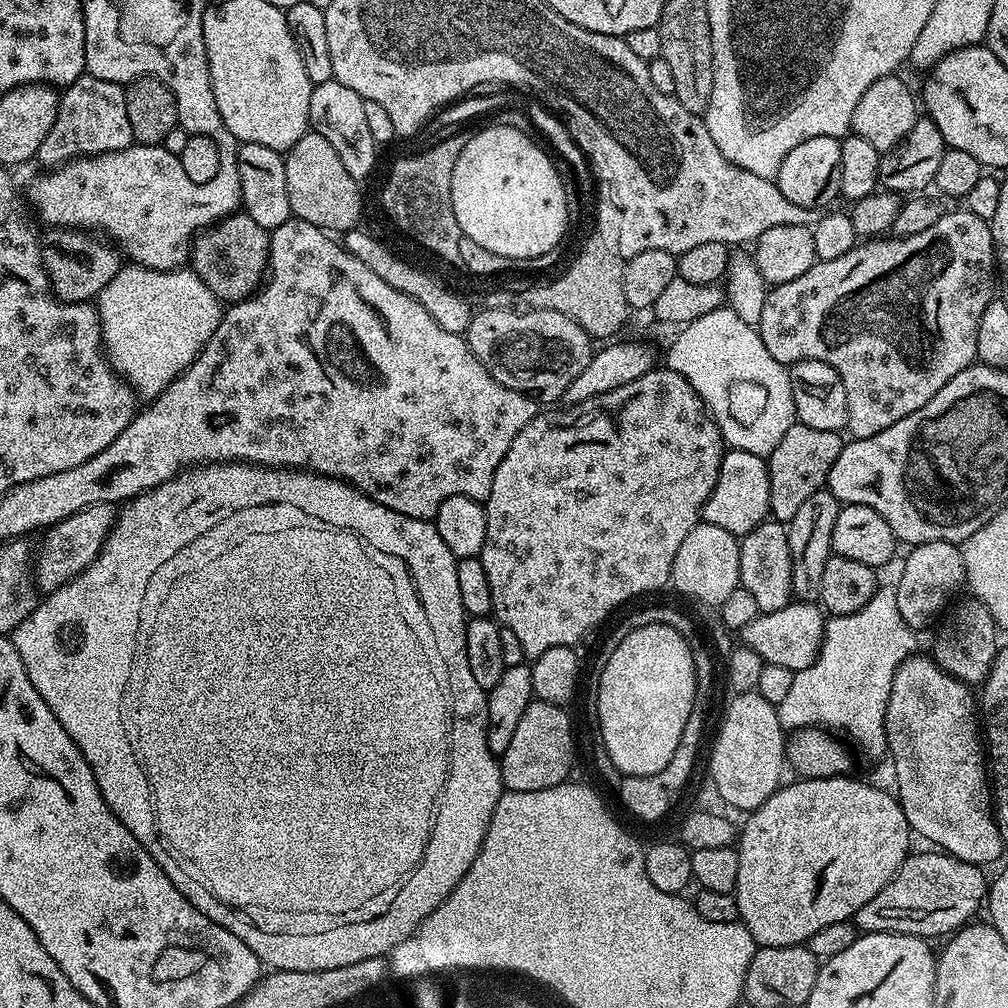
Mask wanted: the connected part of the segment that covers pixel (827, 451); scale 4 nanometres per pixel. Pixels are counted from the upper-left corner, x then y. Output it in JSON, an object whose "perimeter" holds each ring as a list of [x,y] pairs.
{"perimeter":[[[799,422],[791,424],[782,434],[782,442],[774,446],[774,450],[766,459],[768,461],[768,477],[770,478],[771,519],[787,522],[798,514],[798,509],[809,499],[810,494],[821,491],[827,485],[830,466],[844,449],[846,440],[839,432],[830,430],[813,430],[810,426]]]}

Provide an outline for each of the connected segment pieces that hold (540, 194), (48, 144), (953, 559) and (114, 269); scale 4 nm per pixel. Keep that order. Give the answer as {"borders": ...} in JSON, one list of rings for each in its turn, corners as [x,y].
{"borders":[[[[489,123],[489,128],[472,132],[459,154],[453,170],[453,208],[463,235],[474,238],[494,254],[506,258],[544,258],[560,244],[568,228],[568,204],[565,181],[560,180],[552,160],[539,148],[533,137],[508,125]]],[[[87,74],[67,85],[60,92],[58,118],[54,118],[50,134],[42,138],[42,146],[38,146],[34,157],[35,163],[40,163],[41,169],[51,170],[70,160],[79,160],[82,156],[101,156],[132,146],[134,141],[130,130],[130,117],[126,114],[124,90],[123,84]]],[[[945,540],[915,545],[909,552],[911,553],[904,564],[904,572],[896,580],[898,610],[901,611],[903,621],[913,631],[920,632],[932,622],[934,624],[957,595],[956,590],[965,581],[964,562],[959,547]]],[[[52,228],[49,233],[42,240],[42,255],[53,294],[70,304],[82,304],[99,297],[110,278],[120,272],[121,253],[107,239],[78,228]]]]}

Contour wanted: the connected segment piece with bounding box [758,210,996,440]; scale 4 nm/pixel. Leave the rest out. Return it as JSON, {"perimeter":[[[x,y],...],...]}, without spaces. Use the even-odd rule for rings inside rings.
{"perimeter":[[[966,210],[960,212],[945,211],[930,226],[930,230],[922,230],[922,234],[910,234],[909,236],[897,236],[895,238],[872,238],[867,242],[857,243],[842,258],[830,258],[829,260],[817,260],[806,274],[794,278],[794,282],[782,282],[767,289],[768,297],[762,306],[762,316],[758,325],[758,331],[766,350],[778,362],[785,366],[791,366],[803,360],[817,360],[826,362],[826,366],[834,366],[838,378],[842,378],[842,386],[846,386],[846,402],[848,403],[847,431],[857,440],[870,438],[874,434],[882,434],[894,422],[902,422],[906,414],[914,414],[914,410],[922,410],[954,374],[966,370],[977,363],[976,351],[978,350],[978,322],[982,322],[982,310],[994,299],[992,292],[992,272],[994,276],[994,257],[996,247],[992,244],[992,225],[987,220],[978,218]]]}

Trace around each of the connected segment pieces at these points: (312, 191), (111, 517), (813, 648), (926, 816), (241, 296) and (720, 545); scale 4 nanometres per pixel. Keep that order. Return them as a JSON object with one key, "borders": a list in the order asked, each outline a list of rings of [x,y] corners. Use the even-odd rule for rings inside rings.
{"borders":[[[[309,130],[305,136],[298,138],[298,142],[294,142],[294,146],[284,156],[284,165],[286,194],[290,197],[290,210],[295,219],[310,222],[316,228],[325,229],[332,234],[346,233],[361,223],[360,215],[364,212],[364,200],[360,197],[361,185],[354,178],[350,178],[342,158],[338,158],[334,146],[330,146],[330,142],[322,138],[322,134]]],[[[95,504],[70,514],[62,522],[52,525],[43,533],[44,545],[38,548],[34,556],[34,579],[37,589],[47,594],[57,592],[64,584],[71,582],[78,573],[86,570],[90,562],[104,549],[108,533],[116,527],[118,512],[113,505]]],[[[793,602],[782,606],[782,610],[761,612],[750,622],[750,626],[739,629],[739,643],[743,647],[754,650],[764,659],[765,664],[786,666],[793,674],[806,670],[820,653],[824,637],[824,621],[826,613],[816,602]]],[[[913,654],[909,656],[907,660],[902,661],[898,666],[890,690],[890,702],[886,706],[886,722],[884,725],[888,735],[887,755],[892,756],[892,764],[896,767],[896,788],[894,787],[894,792],[906,814],[906,822],[919,839],[921,836],[922,839],[929,840],[932,843],[929,845],[935,846],[939,851],[946,852],[949,856],[958,858],[962,862],[989,866],[988,864],[994,863],[1003,854],[1006,841],[1000,836],[995,815],[990,814],[990,772],[986,767],[986,748],[982,743],[982,728],[978,723],[978,700],[969,685],[958,678],[954,678],[949,672],[944,672],[932,659],[931,655],[920,655]]],[[[237,210],[212,227],[203,229],[193,239],[190,267],[221,302],[248,300],[260,291],[266,279],[269,235],[269,229],[258,226],[247,212]]],[[[696,524],[694,530],[686,534],[682,546],[678,546],[678,554],[674,554],[670,584],[700,604],[719,606],[726,602],[726,598],[740,587],[740,540],[719,526]]]]}

